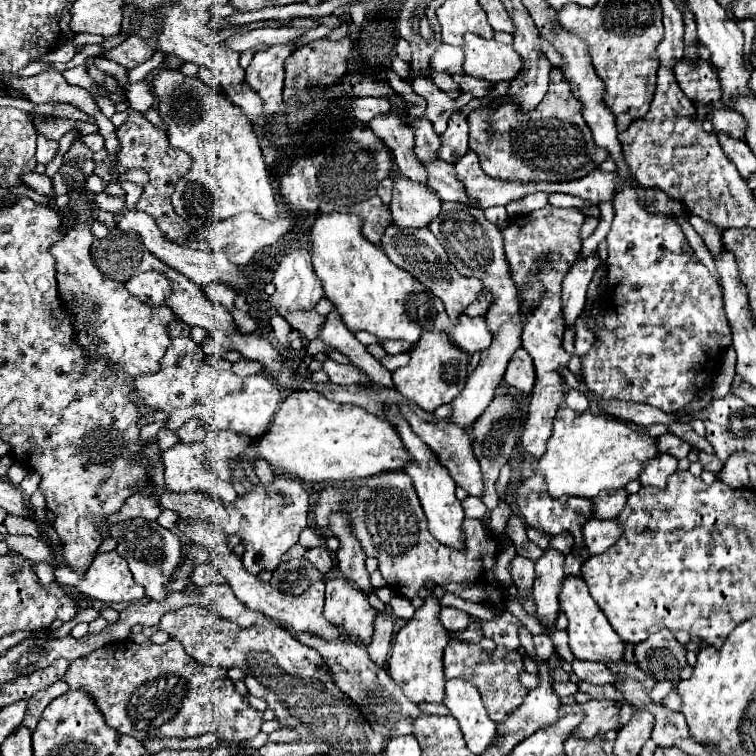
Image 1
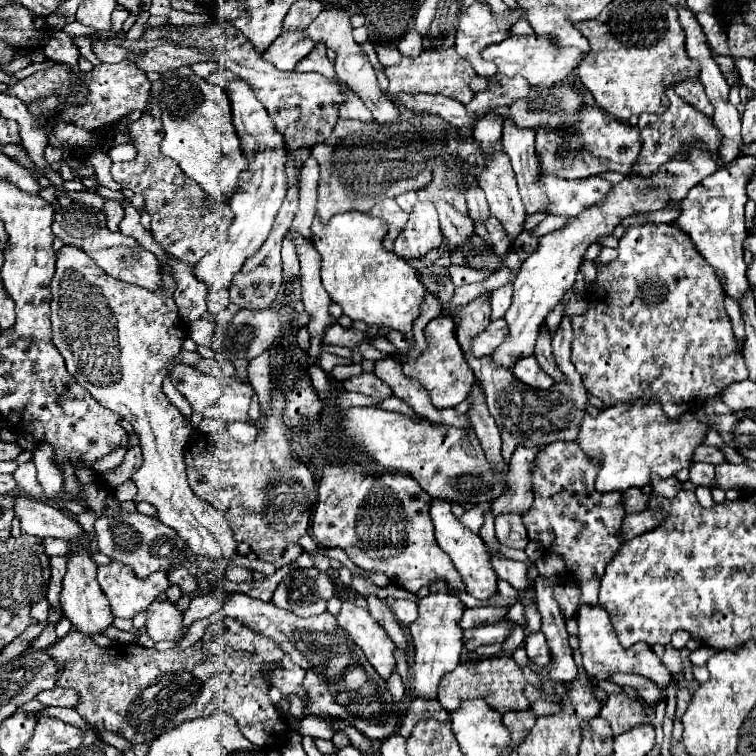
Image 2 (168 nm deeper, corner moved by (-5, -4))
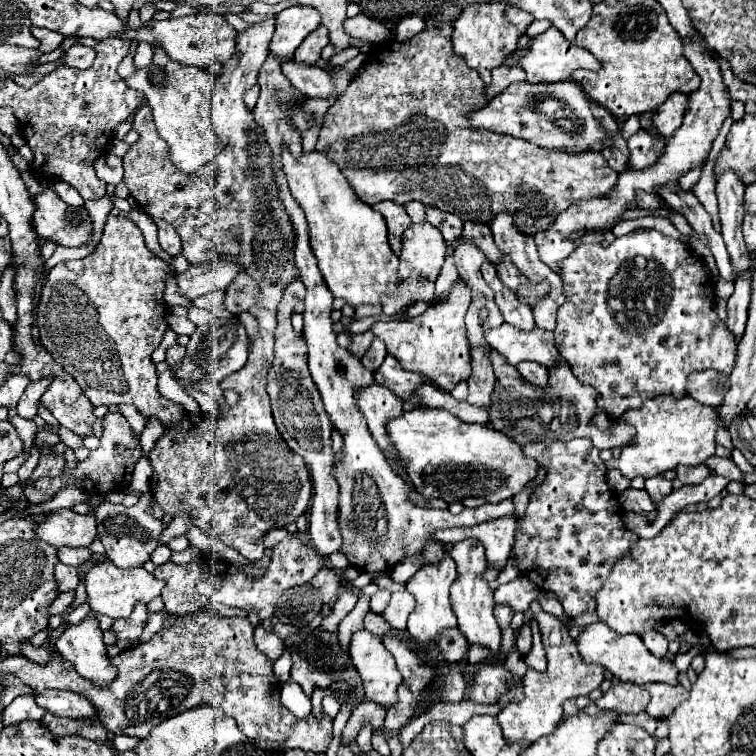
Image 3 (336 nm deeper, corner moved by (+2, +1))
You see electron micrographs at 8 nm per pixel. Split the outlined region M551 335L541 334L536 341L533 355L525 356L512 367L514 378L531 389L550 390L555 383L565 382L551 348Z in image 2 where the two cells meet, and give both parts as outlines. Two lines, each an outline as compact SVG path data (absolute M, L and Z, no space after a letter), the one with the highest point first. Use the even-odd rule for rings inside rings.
M541 334L538 336L533 355L536 356L536 360L543 371L550 375L555 383L560 384L566 380L565 375L561 372L560 367L558 367L554 360L554 354L552 353L551 348L551 338L552 337L549 334Z
M535 355L525 356L512 367L514 378L529 385L531 389L550 390L555 385L550 375L540 367Z

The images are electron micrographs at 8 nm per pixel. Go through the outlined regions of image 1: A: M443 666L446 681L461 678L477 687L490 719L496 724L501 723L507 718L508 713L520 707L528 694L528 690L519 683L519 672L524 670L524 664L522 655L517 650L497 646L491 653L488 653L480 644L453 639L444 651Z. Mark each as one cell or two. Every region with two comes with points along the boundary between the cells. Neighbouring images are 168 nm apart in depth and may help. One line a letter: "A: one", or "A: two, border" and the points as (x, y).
A: one

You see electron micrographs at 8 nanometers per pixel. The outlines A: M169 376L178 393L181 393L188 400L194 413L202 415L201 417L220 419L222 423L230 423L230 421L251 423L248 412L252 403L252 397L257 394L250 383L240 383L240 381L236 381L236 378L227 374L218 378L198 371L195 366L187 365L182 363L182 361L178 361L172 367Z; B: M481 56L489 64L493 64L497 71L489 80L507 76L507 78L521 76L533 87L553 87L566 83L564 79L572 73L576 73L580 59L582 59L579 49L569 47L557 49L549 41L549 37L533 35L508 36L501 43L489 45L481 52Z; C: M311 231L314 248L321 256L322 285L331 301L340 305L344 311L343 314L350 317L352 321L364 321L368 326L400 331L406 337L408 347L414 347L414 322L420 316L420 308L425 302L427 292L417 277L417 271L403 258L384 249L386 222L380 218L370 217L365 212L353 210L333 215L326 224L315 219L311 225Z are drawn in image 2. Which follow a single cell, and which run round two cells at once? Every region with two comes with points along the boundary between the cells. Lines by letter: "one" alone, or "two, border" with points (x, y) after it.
A: one
B: one
C: one

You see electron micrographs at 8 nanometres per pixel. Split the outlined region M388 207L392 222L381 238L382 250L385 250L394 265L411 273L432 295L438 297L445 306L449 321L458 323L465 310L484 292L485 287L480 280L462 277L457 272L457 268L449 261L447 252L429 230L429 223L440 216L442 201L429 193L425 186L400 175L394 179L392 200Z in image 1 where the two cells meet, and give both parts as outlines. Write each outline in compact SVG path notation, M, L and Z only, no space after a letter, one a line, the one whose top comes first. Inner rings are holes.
M403 178L394 179L392 200L388 205L397 228L421 229L440 216L442 201L425 186Z
M393 222L390 223L380 244L382 250L385 250L389 259L401 269L411 273L421 285L429 289L432 295L438 297L442 305L445 306L449 321L456 324L460 317L465 314L471 304L484 292L485 287L480 280L474 280L474 277L462 277L453 263L449 261L447 252L437 242L433 232L429 227L421 229L397 228Z

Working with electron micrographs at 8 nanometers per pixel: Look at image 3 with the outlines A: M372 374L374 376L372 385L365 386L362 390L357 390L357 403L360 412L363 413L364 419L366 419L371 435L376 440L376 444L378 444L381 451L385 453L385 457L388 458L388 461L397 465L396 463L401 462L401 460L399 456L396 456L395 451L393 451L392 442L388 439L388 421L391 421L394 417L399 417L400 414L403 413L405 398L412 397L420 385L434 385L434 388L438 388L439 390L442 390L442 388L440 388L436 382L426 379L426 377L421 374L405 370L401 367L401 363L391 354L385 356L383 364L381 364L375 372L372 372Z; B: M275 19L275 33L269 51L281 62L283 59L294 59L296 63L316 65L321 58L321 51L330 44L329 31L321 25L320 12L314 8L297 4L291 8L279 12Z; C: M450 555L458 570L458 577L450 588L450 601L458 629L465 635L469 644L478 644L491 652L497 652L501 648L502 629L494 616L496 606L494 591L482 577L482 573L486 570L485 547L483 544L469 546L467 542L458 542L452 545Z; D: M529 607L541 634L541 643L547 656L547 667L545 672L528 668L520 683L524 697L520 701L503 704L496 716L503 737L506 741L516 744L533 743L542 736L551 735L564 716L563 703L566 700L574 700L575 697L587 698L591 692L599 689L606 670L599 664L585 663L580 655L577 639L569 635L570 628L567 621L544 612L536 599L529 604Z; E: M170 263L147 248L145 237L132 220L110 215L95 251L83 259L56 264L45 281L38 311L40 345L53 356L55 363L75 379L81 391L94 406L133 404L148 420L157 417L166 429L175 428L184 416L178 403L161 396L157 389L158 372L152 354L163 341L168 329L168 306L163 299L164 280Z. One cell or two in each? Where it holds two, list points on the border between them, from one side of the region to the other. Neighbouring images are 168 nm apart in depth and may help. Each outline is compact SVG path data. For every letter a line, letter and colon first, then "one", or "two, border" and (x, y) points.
A: two, border (373, 382), (388, 387), (403, 401)
B: two, border (320, 25), (302, 40), (296, 48), (293, 57)
C: one
D: one
E: one

